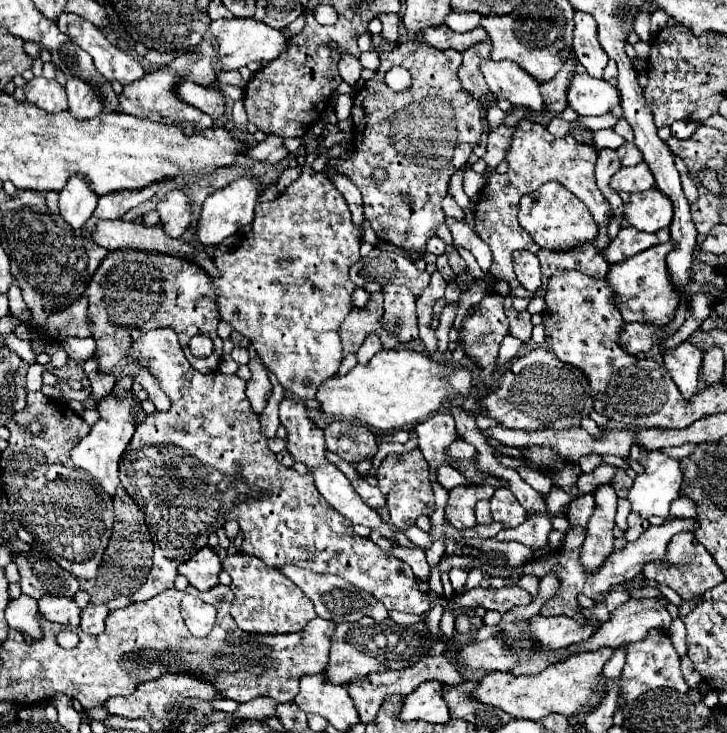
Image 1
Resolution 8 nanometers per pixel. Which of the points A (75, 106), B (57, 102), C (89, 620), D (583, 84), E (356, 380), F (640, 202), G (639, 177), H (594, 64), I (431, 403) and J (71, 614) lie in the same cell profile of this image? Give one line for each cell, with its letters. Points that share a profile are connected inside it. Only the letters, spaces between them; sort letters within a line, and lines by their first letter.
A
B
C
D
E I
F
G
H
J

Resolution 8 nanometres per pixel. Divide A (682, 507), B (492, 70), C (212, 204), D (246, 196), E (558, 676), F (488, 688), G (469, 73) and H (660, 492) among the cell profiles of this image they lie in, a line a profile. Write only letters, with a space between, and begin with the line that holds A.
A
B
C D
E F
G
H

